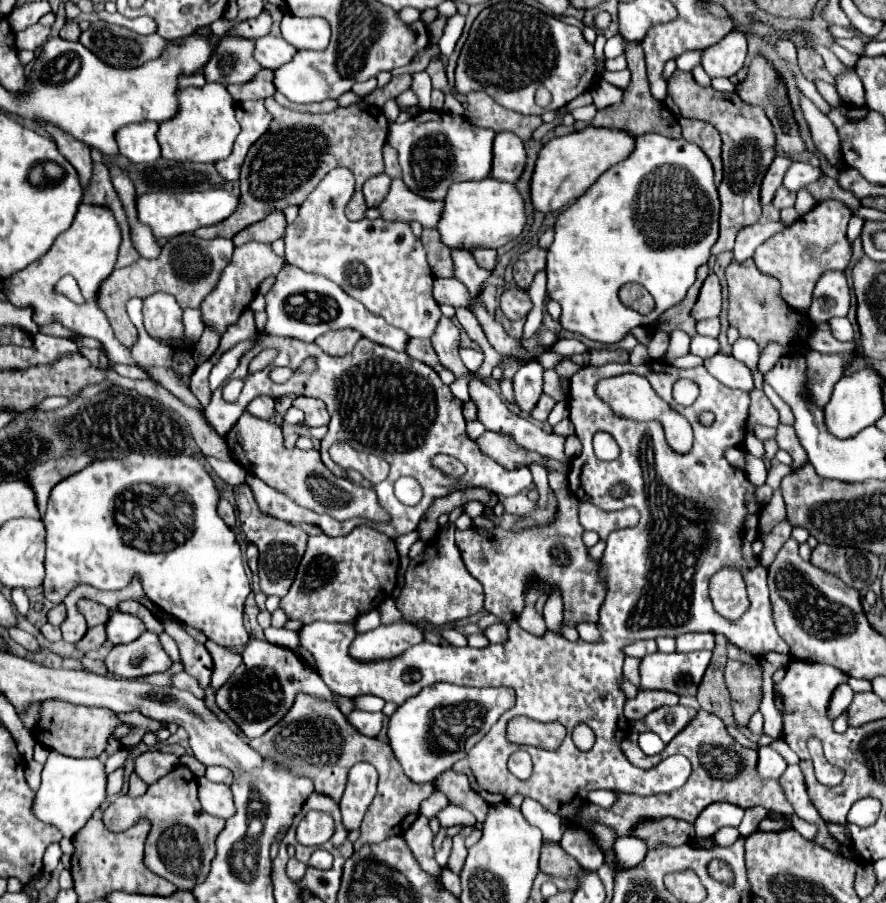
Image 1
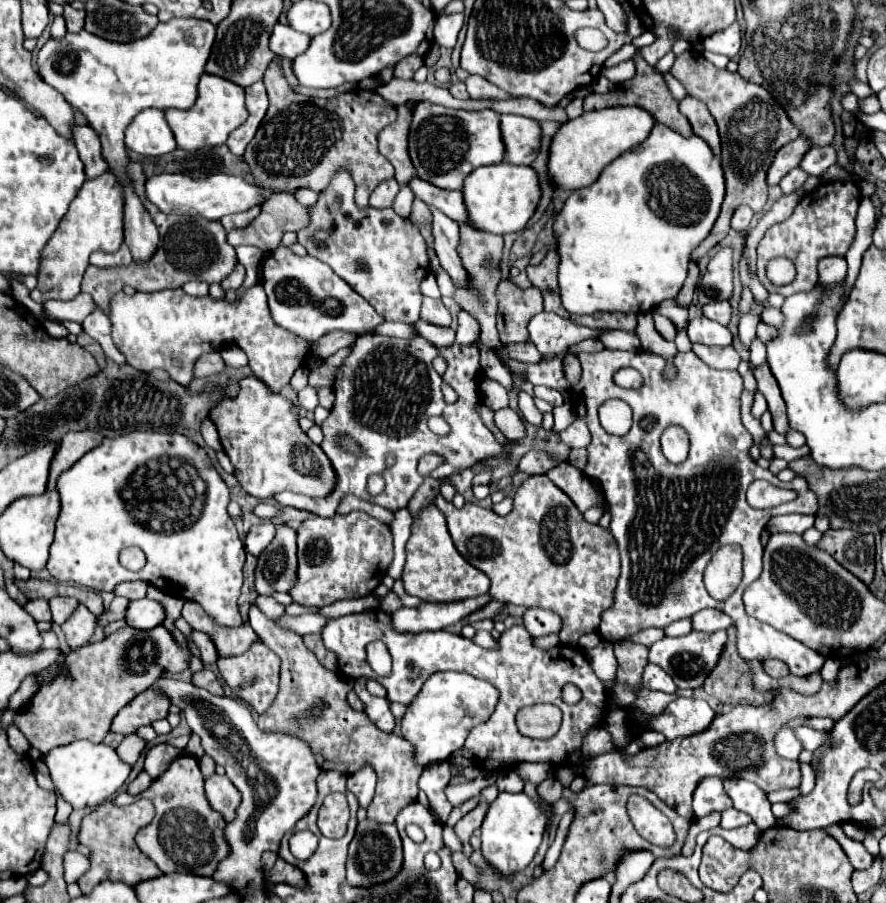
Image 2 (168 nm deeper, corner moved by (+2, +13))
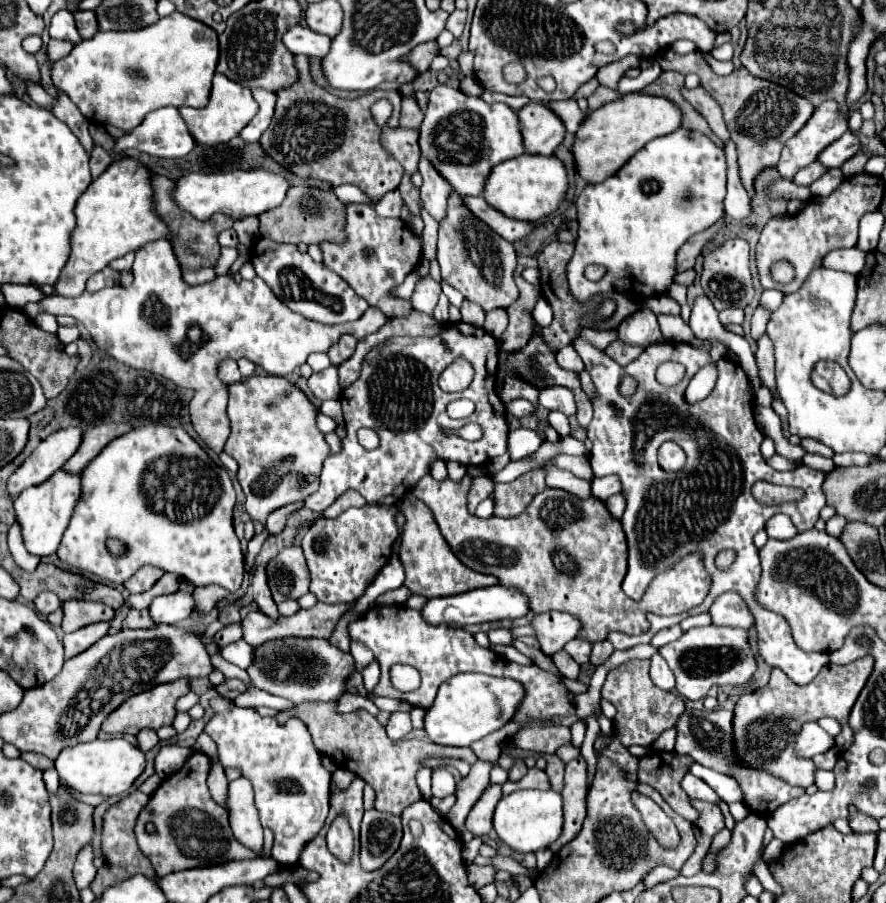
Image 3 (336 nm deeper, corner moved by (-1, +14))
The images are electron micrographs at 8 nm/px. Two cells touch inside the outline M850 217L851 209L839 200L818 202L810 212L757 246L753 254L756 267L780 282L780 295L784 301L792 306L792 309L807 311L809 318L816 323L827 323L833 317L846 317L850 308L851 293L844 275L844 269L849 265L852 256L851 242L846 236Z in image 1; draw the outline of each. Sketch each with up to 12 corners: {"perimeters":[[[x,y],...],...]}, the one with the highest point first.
{"perimeters":[[[818,202],[757,246],[756,267],[808,311],[824,272],[851,260],[852,211]],[[844,271],[824,272],[809,318],[846,317],[850,289]]]}

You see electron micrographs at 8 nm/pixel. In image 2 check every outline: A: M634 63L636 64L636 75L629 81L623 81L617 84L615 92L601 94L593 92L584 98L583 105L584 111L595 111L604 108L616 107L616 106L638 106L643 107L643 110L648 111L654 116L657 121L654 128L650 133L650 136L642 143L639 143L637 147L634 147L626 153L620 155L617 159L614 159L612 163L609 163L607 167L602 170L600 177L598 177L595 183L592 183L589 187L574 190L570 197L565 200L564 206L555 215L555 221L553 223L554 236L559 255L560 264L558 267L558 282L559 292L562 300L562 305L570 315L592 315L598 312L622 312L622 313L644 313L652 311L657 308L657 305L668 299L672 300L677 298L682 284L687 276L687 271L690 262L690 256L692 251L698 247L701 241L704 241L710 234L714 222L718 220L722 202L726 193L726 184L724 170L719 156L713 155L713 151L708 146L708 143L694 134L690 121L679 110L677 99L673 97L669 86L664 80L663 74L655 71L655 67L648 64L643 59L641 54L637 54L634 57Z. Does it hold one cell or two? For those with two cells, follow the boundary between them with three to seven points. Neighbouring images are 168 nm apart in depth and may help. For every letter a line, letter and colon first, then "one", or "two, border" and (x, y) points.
A: two, border (657, 122), (673, 128), (682, 135), (693, 134)

